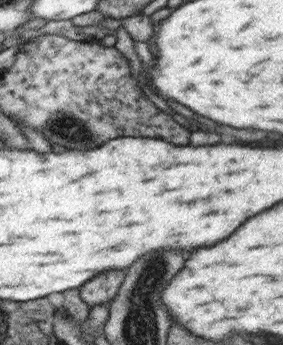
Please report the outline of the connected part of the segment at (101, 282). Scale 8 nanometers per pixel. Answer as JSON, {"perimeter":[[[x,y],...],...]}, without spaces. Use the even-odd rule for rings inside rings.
{"perimeter":[[[113,270],[95,276],[85,286],[80,287],[81,301],[93,308],[99,304],[109,303],[117,294],[117,288],[121,286],[123,278],[125,270]]]}

